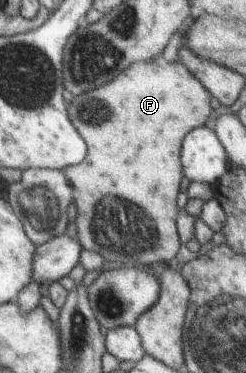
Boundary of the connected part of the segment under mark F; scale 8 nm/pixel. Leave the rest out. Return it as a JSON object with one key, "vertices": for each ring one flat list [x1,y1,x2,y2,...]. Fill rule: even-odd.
{"vertices":[[159,58,132,63,118,73,114,81,74,96,67,106,70,121,86,142,88,155,82,163,64,169,73,187,78,241,84,250,100,253,109,268,123,266,150,270,154,263,176,264,182,243,176,227,180,213,176,197,184,177,181,145,187,133,205,126,212,109,211,98,202,82,188,71,184,63],[114,113,120,115,116,131,108,125,108,121,114,119]]}

